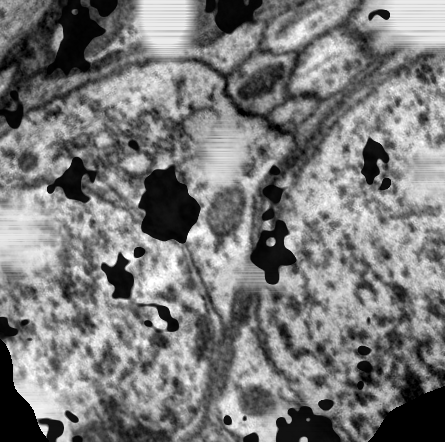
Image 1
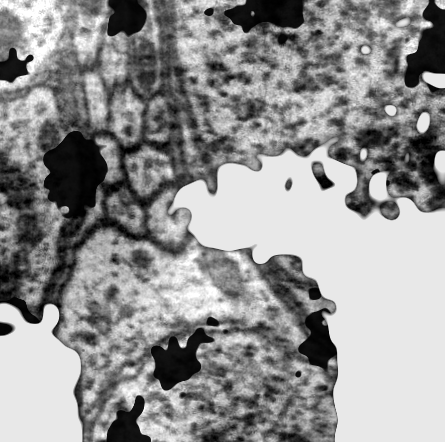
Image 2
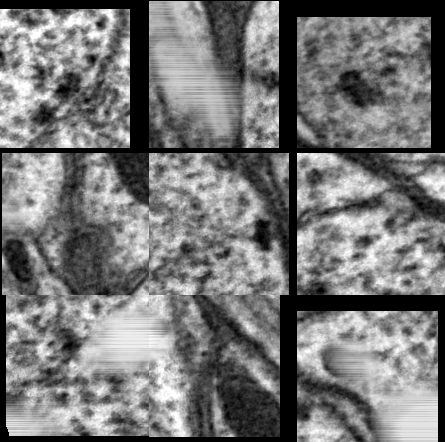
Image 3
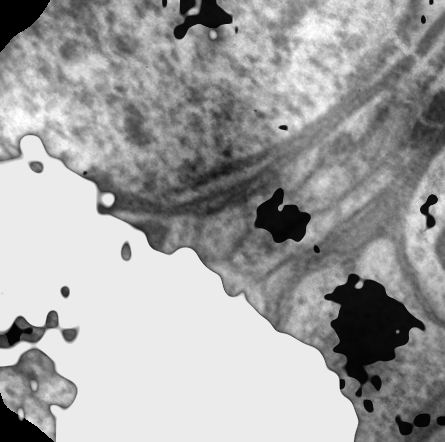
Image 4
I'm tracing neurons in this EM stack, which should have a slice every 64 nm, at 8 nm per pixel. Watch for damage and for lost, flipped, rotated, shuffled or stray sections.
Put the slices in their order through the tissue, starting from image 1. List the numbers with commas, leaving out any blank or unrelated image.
1, 3, 4, 2

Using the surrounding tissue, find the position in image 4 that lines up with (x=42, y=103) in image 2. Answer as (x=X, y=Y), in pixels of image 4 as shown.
(x=381, y=249)

